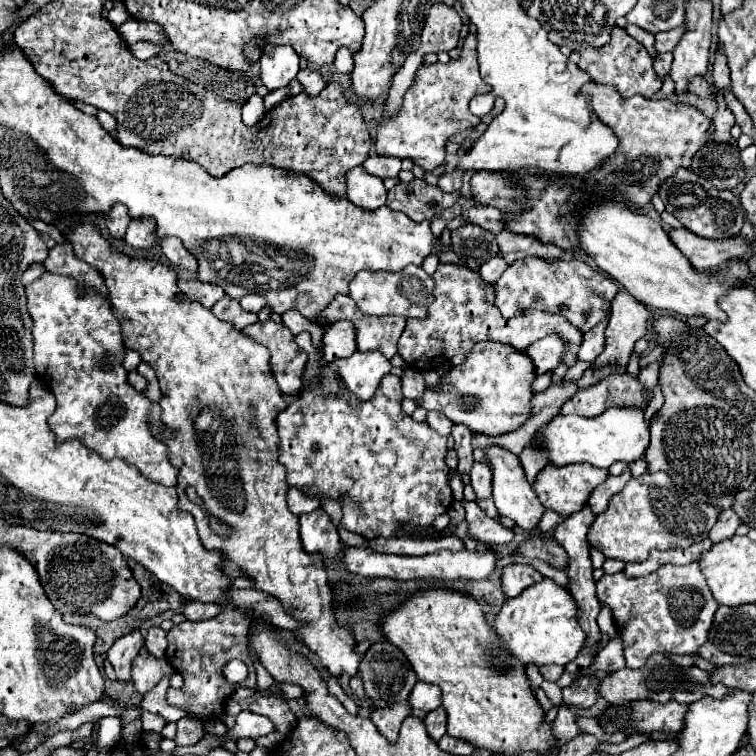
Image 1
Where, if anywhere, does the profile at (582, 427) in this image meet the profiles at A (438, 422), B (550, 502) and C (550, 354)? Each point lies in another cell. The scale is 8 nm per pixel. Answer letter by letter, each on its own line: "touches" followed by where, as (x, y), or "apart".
A: apart
B: touches (577, 463)
C: apart

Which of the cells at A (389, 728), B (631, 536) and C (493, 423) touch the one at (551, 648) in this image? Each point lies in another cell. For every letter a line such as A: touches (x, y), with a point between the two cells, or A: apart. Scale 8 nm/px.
A: apart
B: apart
C: apart

